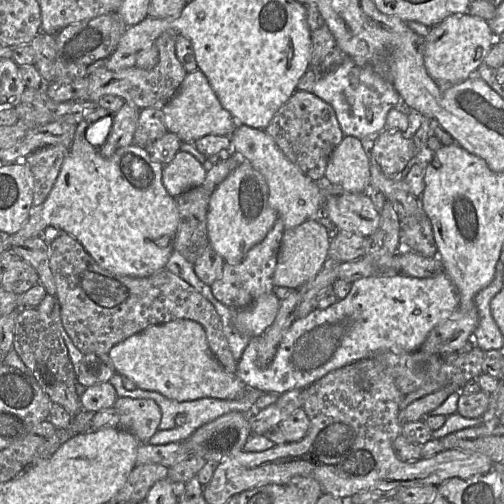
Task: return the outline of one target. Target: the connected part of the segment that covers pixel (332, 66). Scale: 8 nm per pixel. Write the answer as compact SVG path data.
M328 26L311 31L310 69L317 76L335 70L346 59L346 54L337 45Z

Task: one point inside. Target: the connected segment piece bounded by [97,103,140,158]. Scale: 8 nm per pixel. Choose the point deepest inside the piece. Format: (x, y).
(124, 122)

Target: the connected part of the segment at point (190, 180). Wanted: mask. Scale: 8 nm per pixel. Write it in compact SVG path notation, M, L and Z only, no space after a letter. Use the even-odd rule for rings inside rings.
M179 151L170 163L164 165L162 182L168 194L175 198L201 186L206 178L206 172L194 156Z

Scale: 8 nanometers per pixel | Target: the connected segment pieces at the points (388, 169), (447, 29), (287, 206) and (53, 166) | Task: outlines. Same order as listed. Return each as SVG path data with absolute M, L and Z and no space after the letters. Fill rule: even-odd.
M383 129L374 140L370 157L375 159L387 177L395 178L394 175L415 157L414 143L399 130Z
M468 13L448 16L431 27L423 38L422 55L427 73L440 87L449 87L465 81L471 72L483 63L495 37L488 22L480 17Z
M238 125L229 137L231 153L250 163L264 177L268 185L269 205L283 221L285 230L322 215L322 187L290 162L264 130Z
M49 145L25 158L33 176L33 209L42 205L48 197L67 153L68 149L62 145Z

